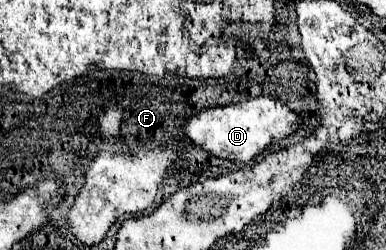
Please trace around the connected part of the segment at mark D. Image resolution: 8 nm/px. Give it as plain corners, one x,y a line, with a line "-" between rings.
256,97
236,105
202,109
200,113
186,119
178,131
182,137
190,139
196,147
214,157
228,161
252,161
270,145
272,139
288,137
298,129
298,125
298,117
284,103
270,97

